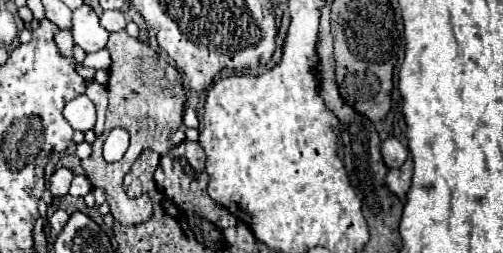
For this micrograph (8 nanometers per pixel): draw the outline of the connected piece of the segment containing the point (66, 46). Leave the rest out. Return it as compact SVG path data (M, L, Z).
M59 30L59 34L55 36L55 40L57 40L57 46L59 46L61 54L71 54L73 40L71 40L71 32L69 30Z

